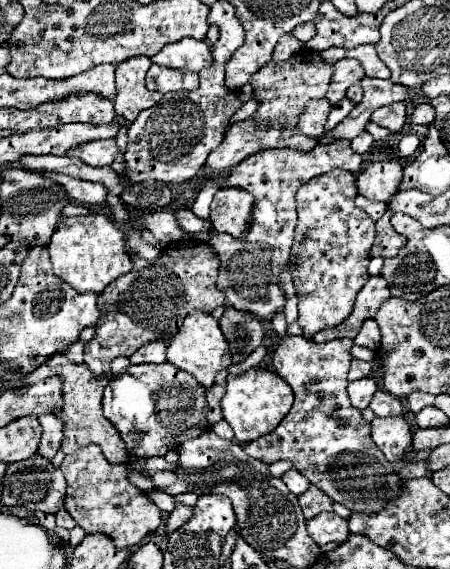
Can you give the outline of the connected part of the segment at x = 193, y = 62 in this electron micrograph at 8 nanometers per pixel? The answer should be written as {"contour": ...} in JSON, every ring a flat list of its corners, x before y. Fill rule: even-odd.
{"contour":[[180,39,176,43,164,45,164,49,152,57,152,63,198,73,200,69,210,67,212,55,210,55,210,47,204,41]]}

